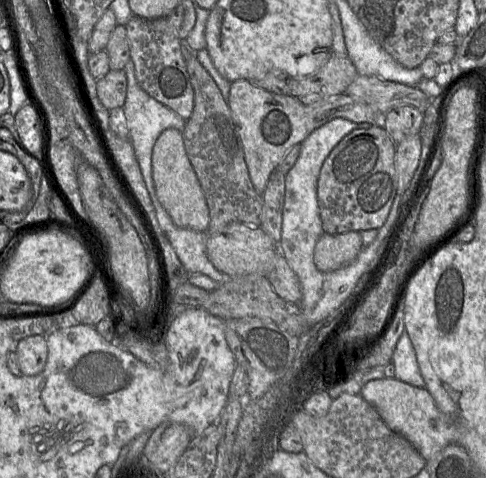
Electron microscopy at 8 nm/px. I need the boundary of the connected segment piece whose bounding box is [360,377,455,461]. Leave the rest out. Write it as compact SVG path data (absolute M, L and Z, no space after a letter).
M396 378L371 380L361 388L360 396L377 411L384 423L406 438L426 460L445 446L455 443L455 425L437 406L430 392Z

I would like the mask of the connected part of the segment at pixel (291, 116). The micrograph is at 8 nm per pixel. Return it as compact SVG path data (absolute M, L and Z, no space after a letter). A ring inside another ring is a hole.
M248 80L231 82L228 107L240 135L250 180L260 195L263 195L271 173L287 152L294 145L301 144L315 129L338 117L355 123L371 122L384 127L386 114L346 93L306 105L291 95L274 94Z

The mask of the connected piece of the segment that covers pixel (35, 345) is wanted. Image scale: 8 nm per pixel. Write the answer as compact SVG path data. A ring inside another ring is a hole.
M32 335L15 343L14 350L22 375L34 376L43 371L48 357L45 335Z

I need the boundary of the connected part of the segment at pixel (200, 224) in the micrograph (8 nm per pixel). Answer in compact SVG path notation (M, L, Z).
M168 128L159 135L152 153L152 176L157 197L174 224L181 228L207 232L209 208L197 175L186 153L181 131Z

